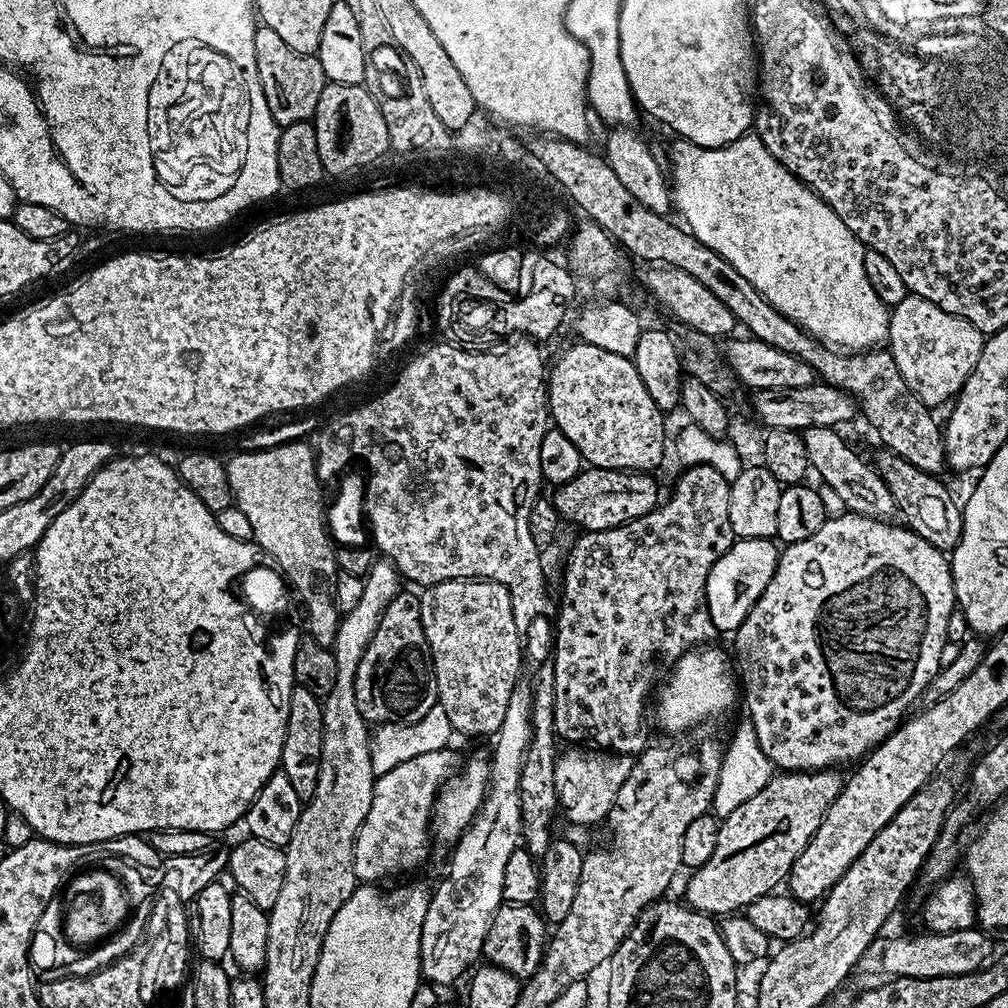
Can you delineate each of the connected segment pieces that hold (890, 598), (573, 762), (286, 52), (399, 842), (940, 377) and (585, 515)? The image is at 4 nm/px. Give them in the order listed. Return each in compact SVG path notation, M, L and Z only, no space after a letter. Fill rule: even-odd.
M850 511L825 519L822 530L810 534L810 538L802 538L802 542L787 545L779 553L774 574L770 582L766 582L766 590L762 590L758 602L754 602L750 614L746 614L742 626L736 628L734 664L742 681L743 703L744 700L748 703L746 716L754 724L763 754L766 754L772 765L785 773L835 769L850 763L851 760L856 762L866 757L877 744L883 743L897 729L905 715L903 712L919 696L923 697L927 693L928 684L942 667L942 661L945 659L944 646L949 643L947 622L952 610L957 607L954 568L945 553L930 546L930 542L914 534L911 528L897 524Z
M574 746L567 750L568 752L563 751L556 759L555 786L558 788L559 801L564 803L564 810L566 806L566 814L570 820L568 822L582 828L599 821L601 823L607 819L609 810L613 808L614 799L629 777L635 759L628 754L582 746ZM572 787L574 792L569 800Z
M260 24L254 34L254 58L254 75L262 82L270 114L277 126L312 120L316 115L318 98L322 98L322 90L329 83L328 75L322 70L319 55L298 54L298 50L290 50L290 46L282 42L276 31Z
M449 746L442 750L434 750L431 754L418 754L418 758L409 758L407 762L402 762L394 766L394 770L389 770L387 774L376 777L376 785L370 798L370 811L366 813L366 818L360 824L360 829L354 842L354 874L360 882L388 882L391 876L400 876L403 872L412 872L415 868L420 868L428 860L428 836L430 840L430 829L432 827L432 807L436 804L436 796L444 786L444 781L453 775L461 767L462 756L454 750L455 747Z
M909 294L890 308L887 351L892 353L898 374L906 378L906 386L929 406L947 405L959 396L966 378L978 366L985 339L985 333L966 322L966 318L958 318L921 296Z
M588 466L574 478L570 478L570 482L555 485L553 492L556 493L551 493L550 499L552 505L558 510L561 521L568 523L569 520L570 523L577 524L577 529L585 532L601 532L602 530L610 530L623 524L629 524L646 514L650 514L650 510L654 510L662 503L659 482L652 477L652 474L644 470L594 468Z

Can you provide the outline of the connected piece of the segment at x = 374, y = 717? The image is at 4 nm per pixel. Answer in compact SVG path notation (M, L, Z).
M402 590L386 606L366 650L362 654L362 662L358 662L358 674L354 678L354 698L358 702L358 710L362 710L362 718L369 725L377 724L417 724L438 703L436 695L436 675L432 669L432 651L428 649L426 634L422 630L420 617L420 597L414 591Z

